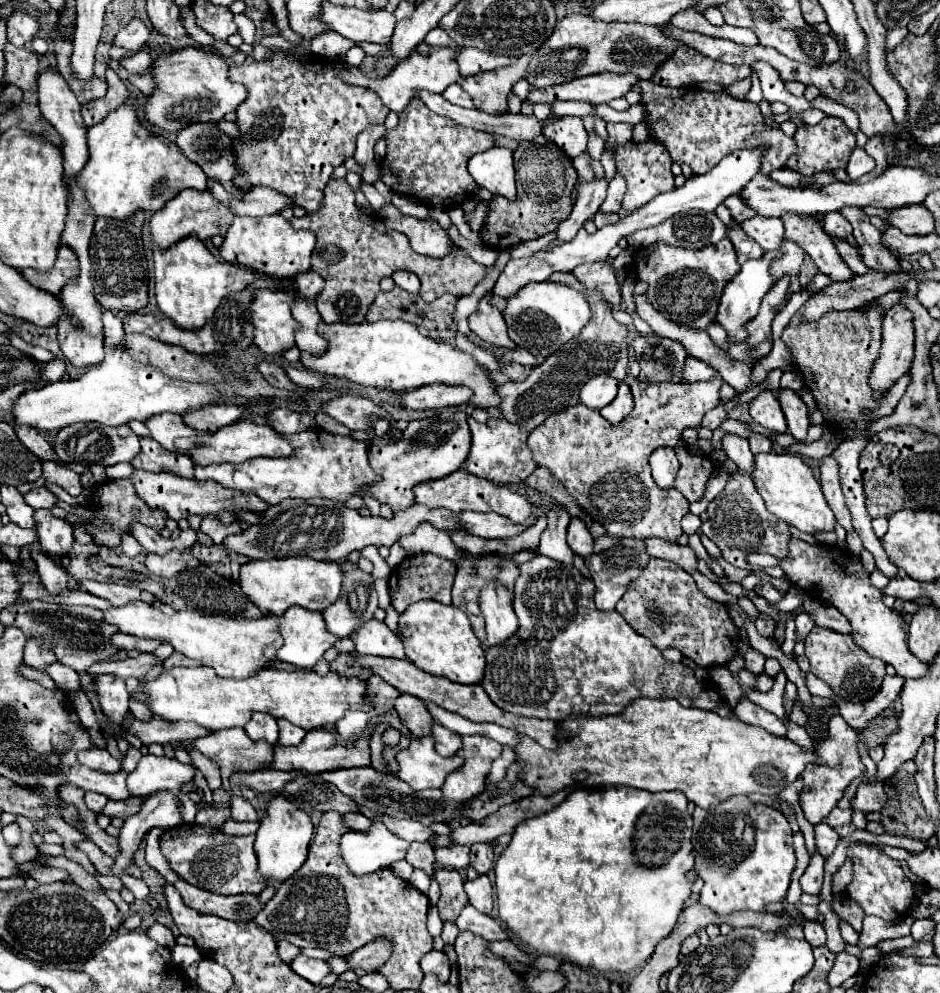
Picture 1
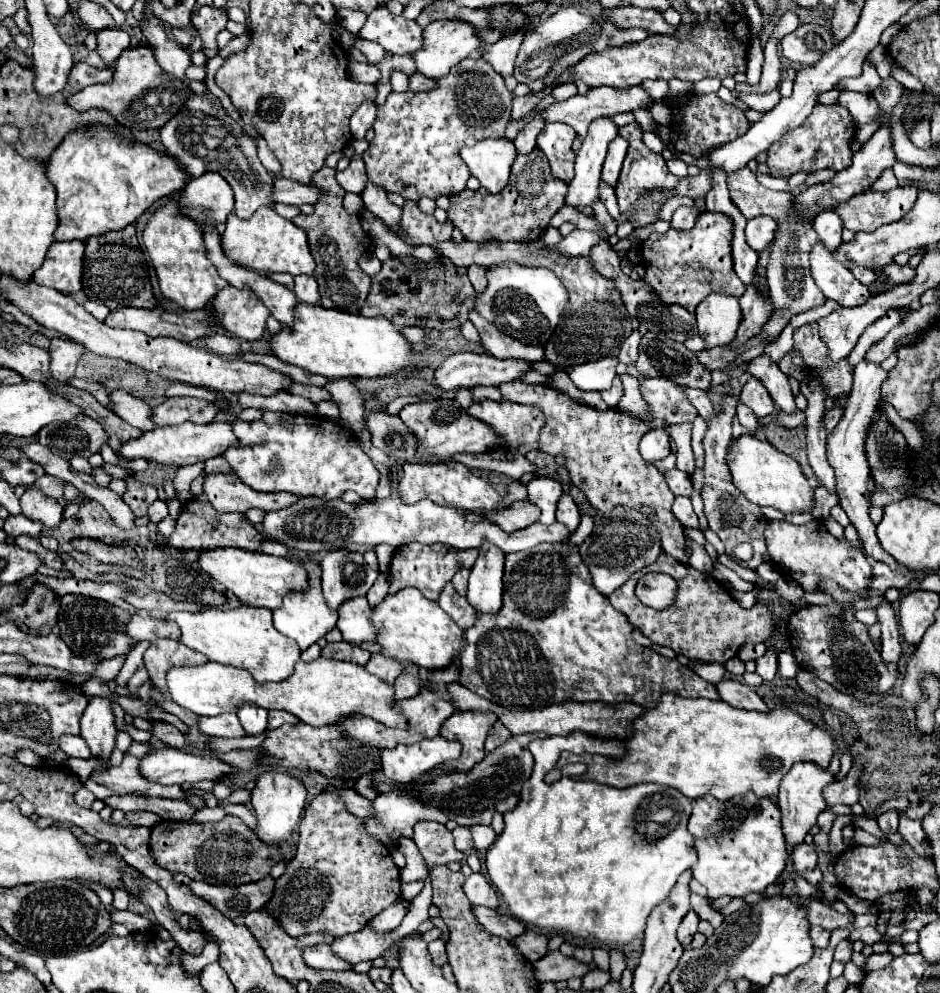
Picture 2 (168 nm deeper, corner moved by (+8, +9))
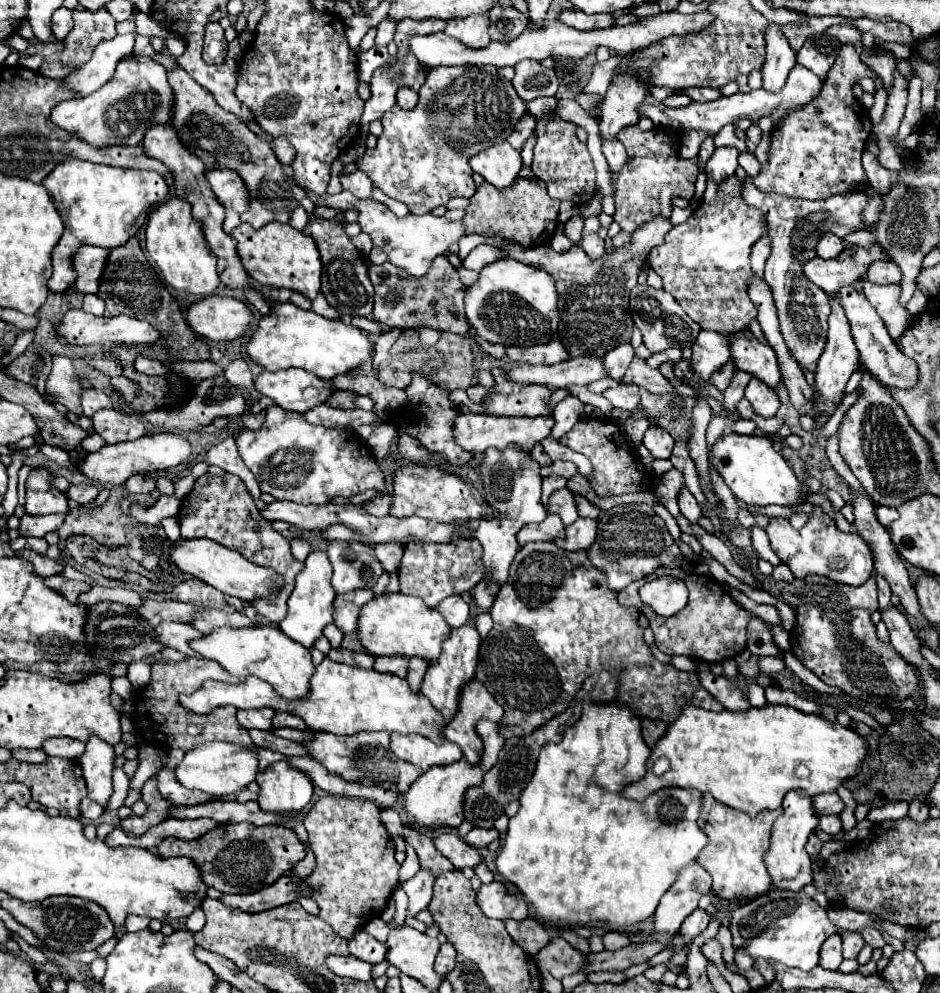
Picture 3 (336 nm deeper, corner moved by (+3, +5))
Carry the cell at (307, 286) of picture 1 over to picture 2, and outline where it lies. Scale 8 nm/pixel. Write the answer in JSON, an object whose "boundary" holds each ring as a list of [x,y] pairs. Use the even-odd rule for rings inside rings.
{"boundary":[[[298,276],[296,278],[296,288],[294,294],[300,302],[308,304],[320,304],[320,294],[318,294],[318,284],[312,276]]]}

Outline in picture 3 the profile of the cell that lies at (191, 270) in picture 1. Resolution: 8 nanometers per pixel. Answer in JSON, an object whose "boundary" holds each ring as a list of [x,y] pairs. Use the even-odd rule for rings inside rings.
{"boundary":[[[171,198],[155,208],[147,222],[147,252],[161,268],[167,284],[171,284],[179,292],[191,292],[197,296],[211,296],[219,288],[219,272],[217,258],[205,246],[205,238],[201,238],[201,226],[191,216],[189,202],[181,202],[181,198]]]}

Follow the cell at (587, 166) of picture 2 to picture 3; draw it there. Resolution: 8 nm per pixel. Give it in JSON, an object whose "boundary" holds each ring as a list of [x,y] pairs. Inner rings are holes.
{"boundary":[[[617,74],[617,78],[611,80],[599,118],[599,132],[603,140],[613,140],[629,124],[637,124],[637,102],[641,102],[645,94],[647,86],[641,86],[637,78],[625,78]]]}

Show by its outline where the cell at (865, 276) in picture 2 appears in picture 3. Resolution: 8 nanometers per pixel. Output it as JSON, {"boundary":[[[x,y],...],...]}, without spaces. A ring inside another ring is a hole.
{"boundary":[[[867,278],[861,280],[861,286],[863,286],[863,294],[869,298],[869,302],[877,310],[877,314],[883,318],[893,340],[899,340],[909,324],[907,310],[899,306],[899,292],[901,292],[899,286],[893,286],[893,284],[879,286],[879,284],[869,282]]]}

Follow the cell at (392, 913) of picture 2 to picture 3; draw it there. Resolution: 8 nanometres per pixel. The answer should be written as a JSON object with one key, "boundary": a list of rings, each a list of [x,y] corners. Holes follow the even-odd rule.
{"boundary":[[[419,870],[413,878],[409,878],[401,884],[401,888],[409,896],[409,906],[407,906],[409,916],[417,916],[421,910],[425,910],[429,906],[433,882],[435,882],[433,874],[425,874],[425,870]]]}

